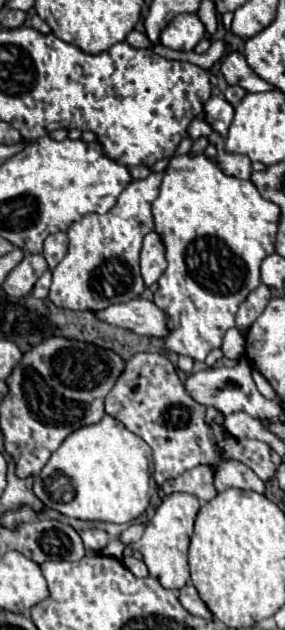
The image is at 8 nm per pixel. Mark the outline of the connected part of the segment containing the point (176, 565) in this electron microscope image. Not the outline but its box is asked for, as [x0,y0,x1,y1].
[132,492,200,590]

